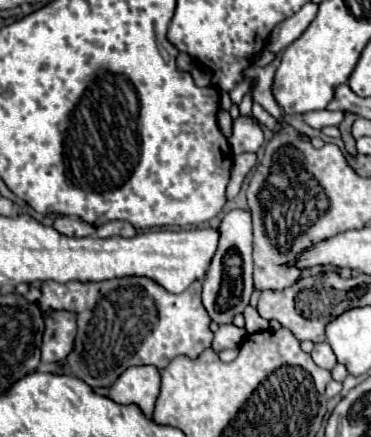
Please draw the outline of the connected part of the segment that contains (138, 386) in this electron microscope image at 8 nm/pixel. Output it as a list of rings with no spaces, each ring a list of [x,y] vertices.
[[[152,365],[126,369],[122,377],[110,387],[108,399],[118,405],[138,405],[140,411],[152,419],[152,409],[160,389],[160,371]]]

